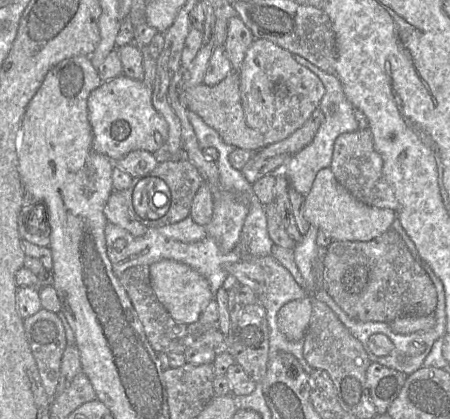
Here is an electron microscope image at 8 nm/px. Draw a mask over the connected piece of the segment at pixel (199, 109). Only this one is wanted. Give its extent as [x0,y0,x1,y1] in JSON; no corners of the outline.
[182,72,265,152]

